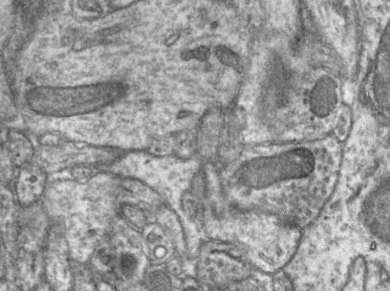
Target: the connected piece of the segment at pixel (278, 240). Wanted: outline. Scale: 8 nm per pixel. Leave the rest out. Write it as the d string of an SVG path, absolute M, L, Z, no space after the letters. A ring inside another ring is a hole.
M205 162L201 171L205 177L206 192L203 200L201 227L206 239L237 244L244 252L247 261L253 268L268 274L282 270L295 254L302 237L302 229L283 221L278 216L259 210L243 211L232 206L225 198L219 173L218 162Z

